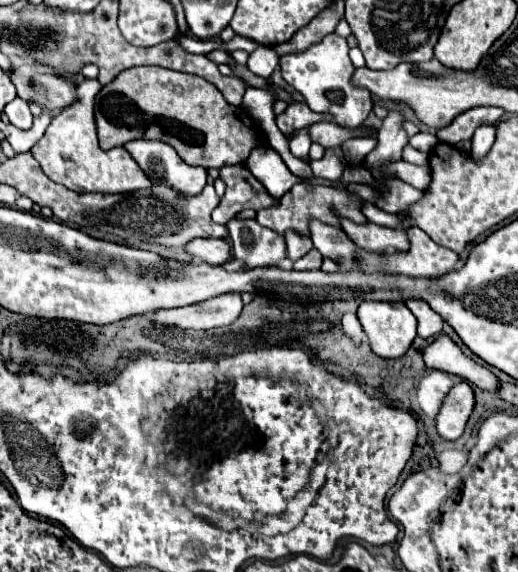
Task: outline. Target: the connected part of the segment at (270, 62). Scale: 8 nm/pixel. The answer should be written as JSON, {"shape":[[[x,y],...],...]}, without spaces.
{"shape":[[[258,46],[258,48],[250,54],[250,58],[248,58],[248,68],[250,68],[256,76],[262,76],[262,78],[268,80],[268,78],[272,76],[272,72],[274,72],[278,60],[280,60],[280,56],[278,56],[272,48],[268,48],[268,46]]]}

